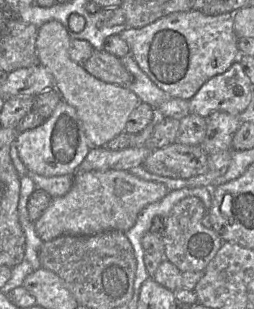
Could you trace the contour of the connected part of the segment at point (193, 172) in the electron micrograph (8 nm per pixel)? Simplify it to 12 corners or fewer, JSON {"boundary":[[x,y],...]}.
{"boundary":[[173,143],[151,151],[152,174],[189,179],[209,170],[200,146]]}

